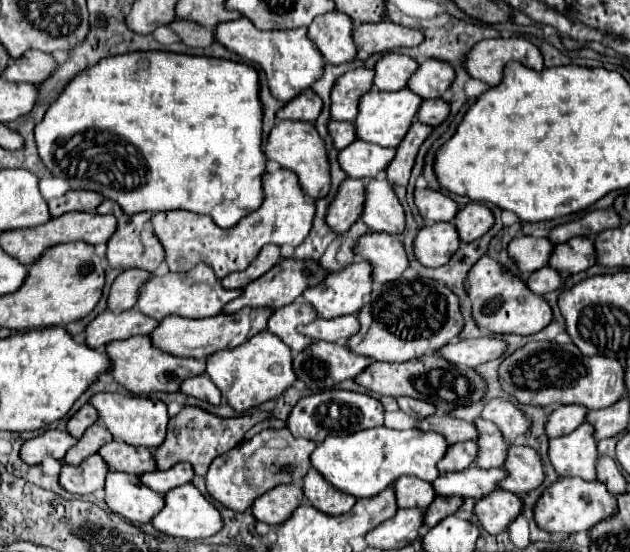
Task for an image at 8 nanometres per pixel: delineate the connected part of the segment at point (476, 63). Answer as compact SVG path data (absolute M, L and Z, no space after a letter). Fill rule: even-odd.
M510 37L510 39L486 39L478 41L466 57L464 57L464 69L470 77L480 79L488 85L498 85L502 79L502 69L508 61L520 61L522 65L540 71L544 67L542 53L536 45L532 45L526 39Z

